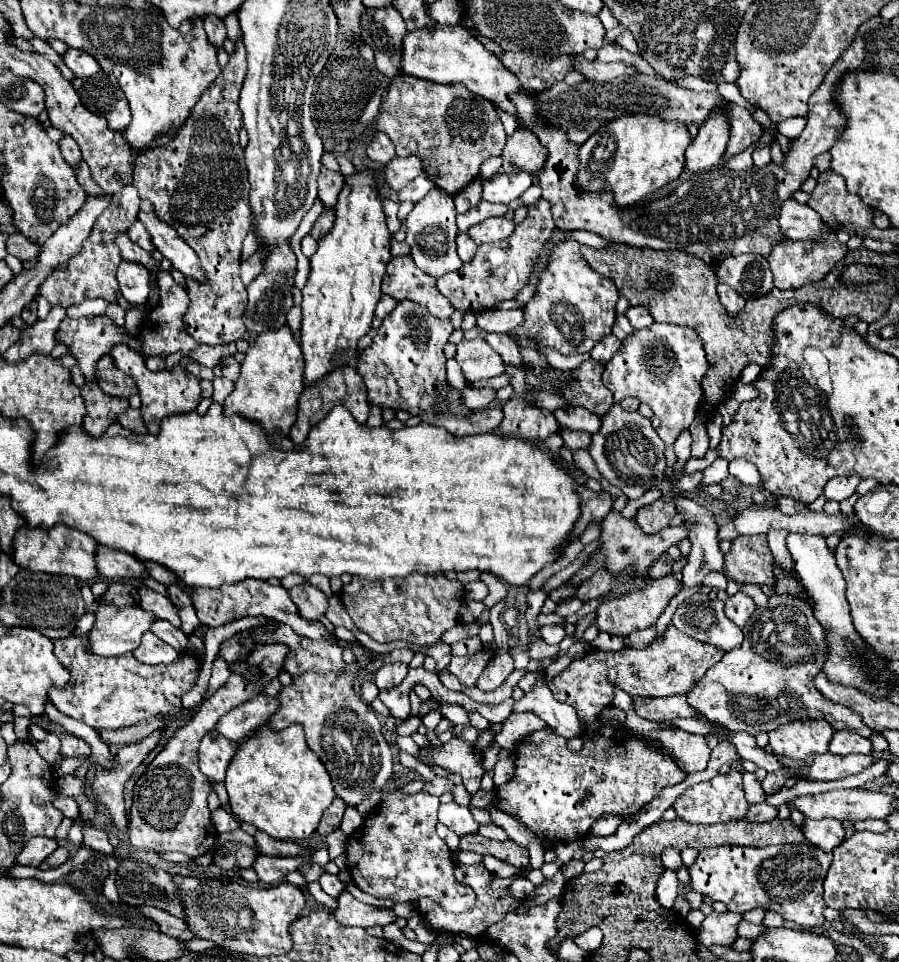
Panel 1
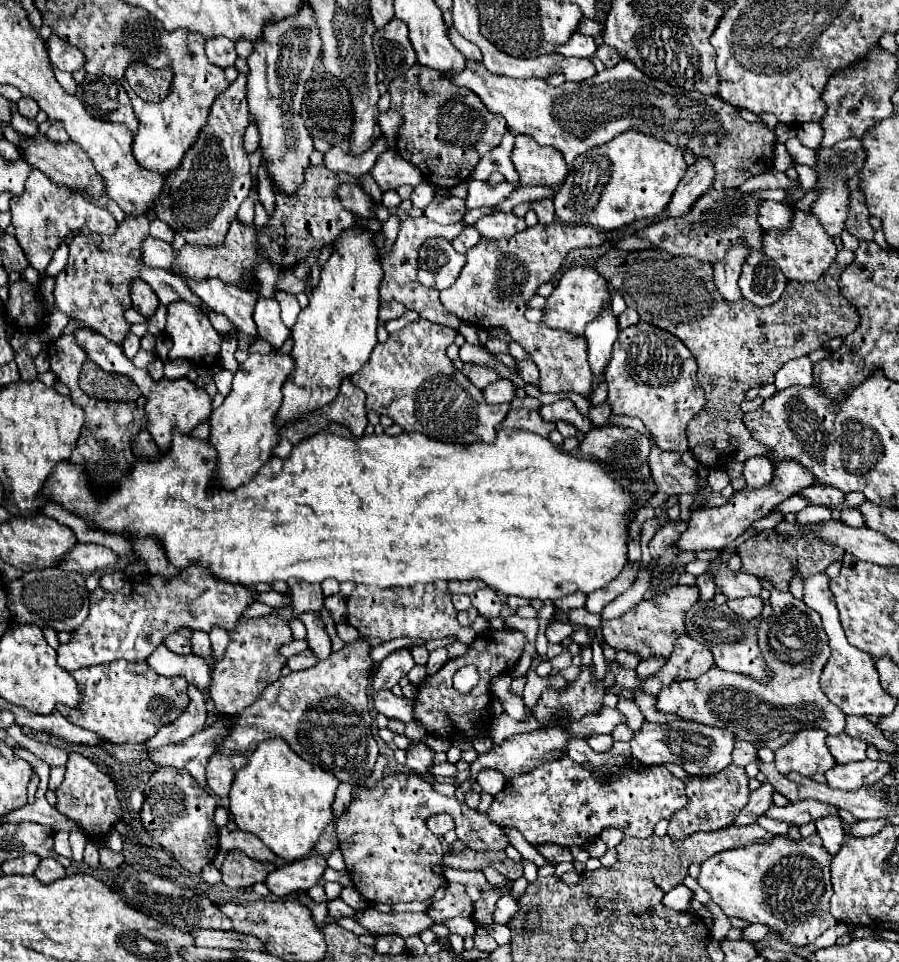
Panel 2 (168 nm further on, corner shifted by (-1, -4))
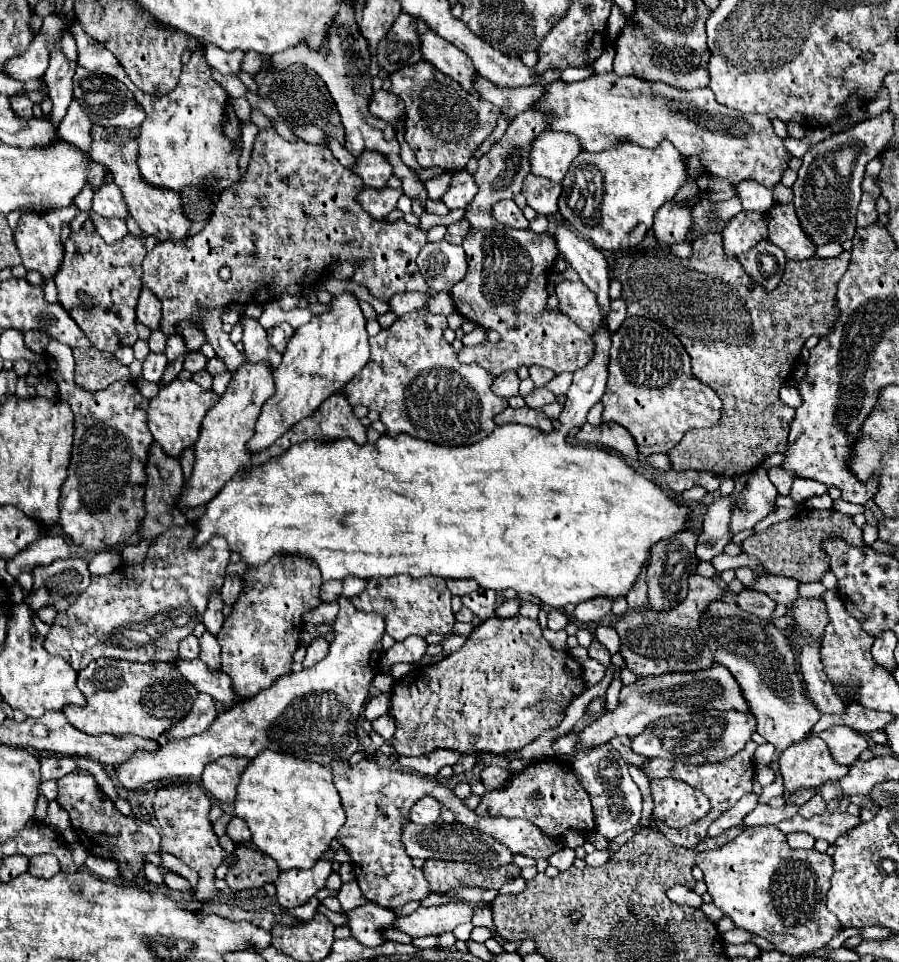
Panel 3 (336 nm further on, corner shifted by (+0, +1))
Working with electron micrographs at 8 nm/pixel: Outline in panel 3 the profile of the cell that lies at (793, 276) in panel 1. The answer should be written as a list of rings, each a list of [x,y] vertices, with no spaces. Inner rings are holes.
[[[776,203],[768,213],[768,241],[786,253],[788,261],[806,261],[814,257],[816,245],[806,237],[794,205]]]

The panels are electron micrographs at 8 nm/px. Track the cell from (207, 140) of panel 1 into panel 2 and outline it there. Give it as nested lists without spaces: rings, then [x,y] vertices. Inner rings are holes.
[[[239,74],[237,80],[215,100],[211,118],[207,120],[207,126],[203,126],[199,134],[199,142],[187,152],[187,158],[183,158],[183,166],[171,174],[171,178],[165,178],[167,186],[163,186],[163,194],[159,196],[159,206],[155,206],[155,214],[159,220],[167,222],[177,234],[185,236],[189,244],[195,246],[219,246],[227,234],[227,224],[231,224],[231,218],[237,216],[239,204],[247,198],[251,188],[251,164],[249,156],[243,148],[243,136],[245,128],[249,126],[249,106],[245,98],[245,76]]]

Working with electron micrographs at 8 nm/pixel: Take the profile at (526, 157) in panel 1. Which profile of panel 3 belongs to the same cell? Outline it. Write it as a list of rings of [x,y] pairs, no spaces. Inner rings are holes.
[[[544,131],[532,141],[530,173],[560,183],[580,151],[582,147],[574,135]]]

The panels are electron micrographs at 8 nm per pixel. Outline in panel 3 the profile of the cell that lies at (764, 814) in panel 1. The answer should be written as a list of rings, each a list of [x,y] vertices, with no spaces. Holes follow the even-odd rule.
[[[834,811],[834,813],[824,813],[824,815],[814,815],[810,819],[794,815],[794,819],[784,819],[778,829],[782,833],[792,833],[792,831],[804,831],[816,839],[826,839],[828,843],[834,843],[840,835],[846,831],[858,827],[862,823],[860,817],[850,815],[846,811]]]

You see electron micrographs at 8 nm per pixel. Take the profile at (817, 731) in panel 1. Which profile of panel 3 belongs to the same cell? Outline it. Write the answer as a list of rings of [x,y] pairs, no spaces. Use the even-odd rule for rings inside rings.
[[[810,735],[798,745],[790,745],[780,755],[780,773],[784,777],[784,787],[794,793],[800,787],[816,787],[828,779],[836,781],[848,773],[848,767],[838,765],[828,745],[818,737]]]

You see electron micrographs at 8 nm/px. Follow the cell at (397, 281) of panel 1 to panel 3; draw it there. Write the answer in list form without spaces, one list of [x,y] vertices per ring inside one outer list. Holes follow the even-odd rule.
[[[272,127],[264,129],[258,133],[256,137],[256,143],[254,143],[254,151],[252,151],[252,161],[248,165],[248,173],[242,177],[242,181],[236,181],[234,185],[230,185],[230,189],[226,189],[226,193],[220,195],[218,203],[216,203],[216,209],[214,209],[214,215],[212,215],[212,221],[208,221],[208,225],[194,237],[190,237],[190,249],[186,245],[186,239],[182,241],[162,241],[158,243],[150,253],[146,253],[144,261],[142,261],[142,271],[144,271],[144,277],[142,277],[142,283],[144,287],[152,289],[154,295],[160,299],[162,303],[162,321],[160,321],[160,331],[164,335],[172,335],[176,333],[176,323],[182,321],[182,319],[194,319],[198,321],[200,325],[200,319],[198,319],[198,307],[222,307],[222,305],[228,305],[228,303],[258,303],[258,305],[264,305],[276,297],[280,297],[282,293],[302,293],[304,289],[308,289],[312,285],[312,277],[314,277],[314,285],[320,281],[322,275],[326,275],[328,271],[334,269],[334,263],[336,261],[362,261],[362,269],[356,269],[354,273],[354,281],[362,283],[374,297],[378,297],[380,301],[388,301],[394,293],[402,293],[402,291],[424,291],[428,293],[430,287],[426,285],[424,277],[420,275],[420,269],[416,267],[416,257],[420,253],[420,249],[426,245],[426,231],[422,231],[418,225],[410,225],[406,221],[394,221],[394,223],[384,223],[384,221],[374,221],[372,217],[366,217],[366,211],[356,203],[356,193],[362,189],[362,179],[360,177],[354,177],[354,173],[350,173],[350,169],[342,167],[338,163],[338,159],[332,155],[332,151],[328,147],[322,147],[322,145],[314,145],[314,143],[306,143],[306,141],[300,141],[296,145],[292,143],[286,143]],[[222,265],[228,265],[232,275],[228,281],[222,281],[218,277],[218,271]]]

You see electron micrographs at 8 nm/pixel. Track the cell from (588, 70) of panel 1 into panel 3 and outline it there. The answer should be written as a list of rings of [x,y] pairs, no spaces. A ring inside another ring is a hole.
[[[584,65],[584,67],[570,67],[570,69],[564,69],[562,71],[562,81],[582,81],[586,77],[590,77],[594,71],[590,65]]]

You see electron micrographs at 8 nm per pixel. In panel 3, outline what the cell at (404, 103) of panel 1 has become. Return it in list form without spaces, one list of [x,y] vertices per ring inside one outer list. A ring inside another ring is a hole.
[[[418,61],[390,75],[392,93],[406,103],[406,141],[420,167],[462,171],[478,145],[490,137],[500,109],[482,97],[466,93],[454,79],[446,77],[428,61]]]

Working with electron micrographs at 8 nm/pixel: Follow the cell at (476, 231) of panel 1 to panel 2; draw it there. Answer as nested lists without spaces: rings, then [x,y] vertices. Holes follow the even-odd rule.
[[[495,212],[495,214],[479,218],[475,228],[485,238],[511,238],[513,234],[523,232],[527,228],[527,224],[525,224],[523,218],[519,218],[519,216],[511,214],[511,212],[509,214]]]

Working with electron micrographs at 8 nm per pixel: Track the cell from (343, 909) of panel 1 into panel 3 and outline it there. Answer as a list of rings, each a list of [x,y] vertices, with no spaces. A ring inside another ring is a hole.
[[[448,903],[438,907],[418,907],[408,917],[398,917],[398,929],[410,937],[424,935],[440,935],[446,931],[454,931],[456,925],[468,923],[472,919],[472,909],[462,903]]]

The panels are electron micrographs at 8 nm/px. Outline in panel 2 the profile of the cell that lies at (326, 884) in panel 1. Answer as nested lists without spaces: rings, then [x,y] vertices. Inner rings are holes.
[[[341,898],[327,902],[327,906],[329,906],[329,918],[333,918],[333,920],[339,920],[339,918],[355,918],[357,916],[357,910],[353,910],[351,906],[347,906]]]

